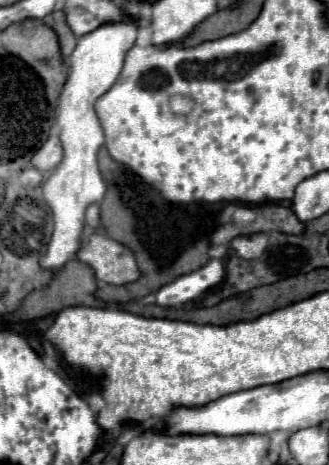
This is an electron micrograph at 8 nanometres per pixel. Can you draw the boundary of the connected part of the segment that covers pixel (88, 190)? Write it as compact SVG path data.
M102 23L96 31L82 35L74 53L70 55L70 73L64 83L58 101L58 129L64 149L64 157L56 171L42 185L44 201L54 215L54 235L46 255L40 259L44 269L60 269L80 249L80 235L84 229L84 211L92 203L100 203L106 193L106 183L98 169L98 149L104 143L104 133L94 109L98 97L102 97L118 79L126 53L132 49L138 37L136 23Z

